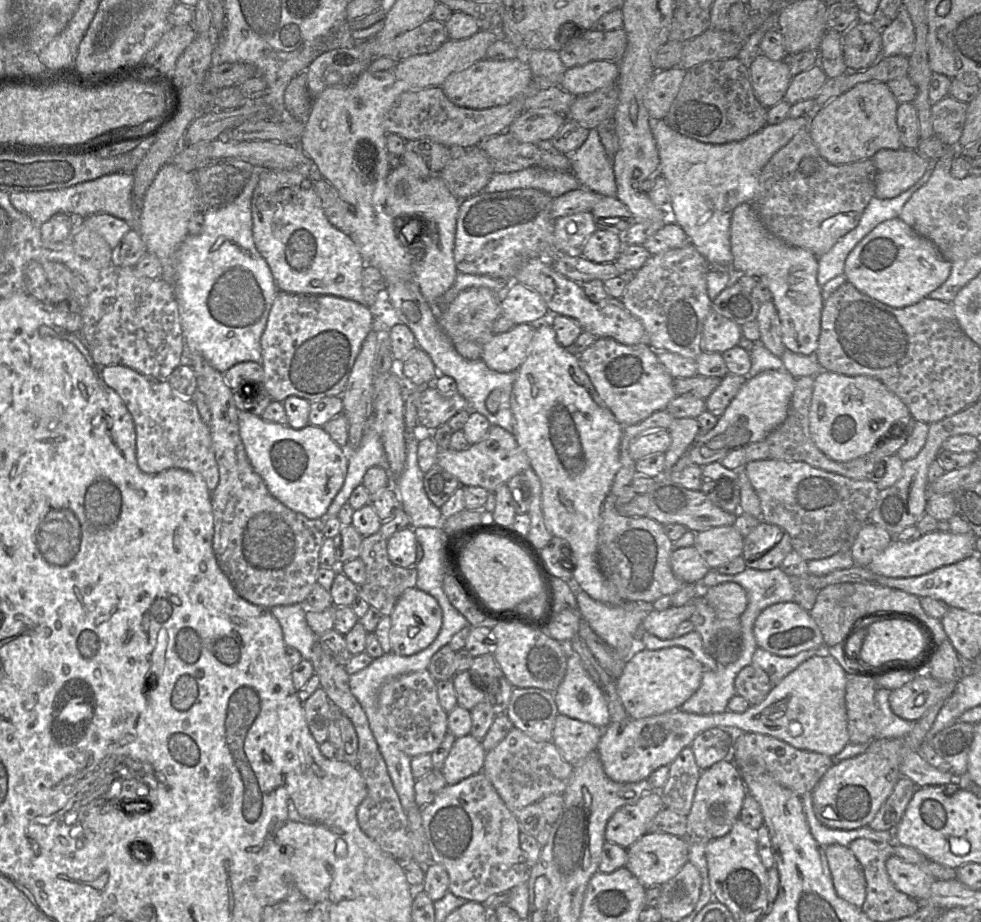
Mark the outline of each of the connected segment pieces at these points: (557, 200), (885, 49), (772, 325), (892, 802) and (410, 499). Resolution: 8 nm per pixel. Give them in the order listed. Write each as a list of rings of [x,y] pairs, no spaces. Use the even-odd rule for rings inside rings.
[[[579,187],[552,198],[550,215],[554,220],[561,216],[590,212],[601,197],[603,196]]]
[[[904,6],[899,8],[897,16],[887,27],[881,30],[881,56],[902,55],[909,57],[914,51],[914,26]]]
[[[772,300],[760,304],[756,321],[760,332],[759,342],[775,356],[781,357],[786,348],[781,338],[780,319]]]
[[[901,777],[868,827],[875,831],[892,832],[901,821],[916,790],[917,786],[910,779]]]
[[[404,428],[406,441],[406,463],[402,474],[393,478],[393,488],[397,491],[403,510],[406,512],[410,526],[417,527],[440,527],[442,514],[428,498],[424,485],[424,474],[418,465],[417,434],[407,433]]]

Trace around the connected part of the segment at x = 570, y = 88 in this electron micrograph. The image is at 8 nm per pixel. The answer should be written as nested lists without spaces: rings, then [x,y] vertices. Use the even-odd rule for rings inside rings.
[[[595,60],[566,69],[559,87],[579,97],[615,85],[618,75],[617,63]]]

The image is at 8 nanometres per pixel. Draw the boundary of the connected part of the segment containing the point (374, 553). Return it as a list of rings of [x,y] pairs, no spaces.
[[[379,532],[363,538],[359,558],[364,562],[366,571],[366,580],[359,587],[360,595],[383,616],[390,616],[404,591],[416,586],[417,568],[403,568],[393,564],[387,552],[387,539]]]

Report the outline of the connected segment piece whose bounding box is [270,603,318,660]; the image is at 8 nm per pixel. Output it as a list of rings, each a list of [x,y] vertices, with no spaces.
[[[304,604],[275,606],[270,611],[281,625],[286,646],[297,649],[303,659],[311,660],[312,649],[318,637],[306,621],[308,610]]]

